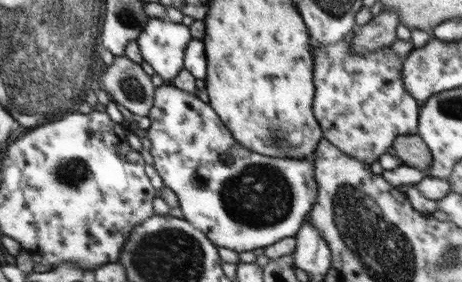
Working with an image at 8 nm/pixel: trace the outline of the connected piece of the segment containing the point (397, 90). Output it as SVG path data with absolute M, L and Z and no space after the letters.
M347 34L335 44L311 47L311 54L315 54L315 86L319 86L319 94L315 94L314 118L319 118L318 126L323 126L322 134L327 134L327 141L332 146L369 165L393 146L395 138L417 134L421 105L404 87L403 58L391 46L354 55L350 51L350 38L351 34Z

